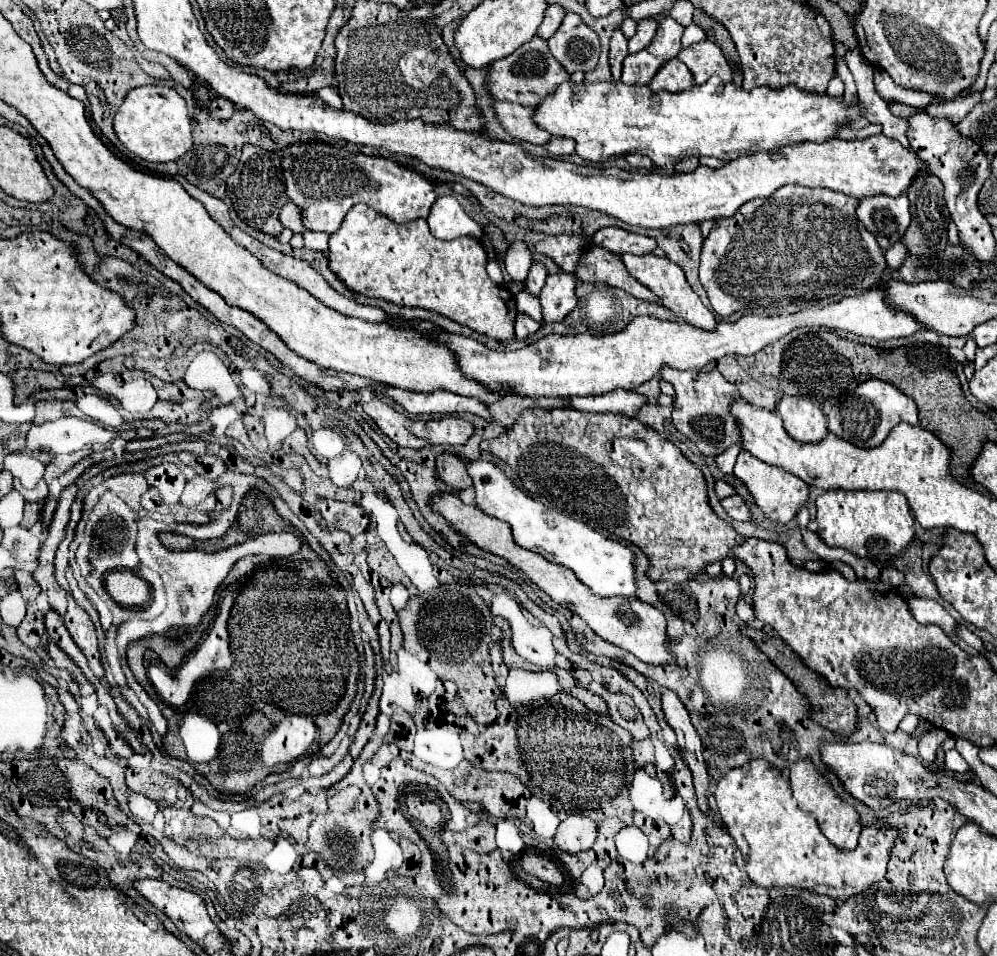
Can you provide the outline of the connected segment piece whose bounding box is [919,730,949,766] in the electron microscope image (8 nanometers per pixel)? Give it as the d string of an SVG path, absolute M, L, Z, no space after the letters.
M931 730L931 732L923 734L923 738L919 740L919 752L921 752L919 756L921 756L921 762L925 762L925 766L935 762L935 752L947 736L949 734L943 730Z

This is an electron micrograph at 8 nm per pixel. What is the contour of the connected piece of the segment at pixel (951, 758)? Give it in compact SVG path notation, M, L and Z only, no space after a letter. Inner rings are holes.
M949 750L949 752L945 754L945 770L963 774L969 772L969 766L967 766L965 758L963 758L957 750Z

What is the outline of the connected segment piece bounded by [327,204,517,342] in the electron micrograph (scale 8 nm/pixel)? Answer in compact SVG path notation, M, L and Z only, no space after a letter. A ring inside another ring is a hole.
M367 204L353 206L343 222L341 228L329 238L329 270L353 292L379 298L385 302L393 302L399 306L417 306L425 310L433 310L437 314L447 316L449 320L469 326L471 330L485 334L493 340L513 340L515 338L515 316L517 308L513 296L505 292L501 286L489 280L485 272L487 254L477 238L461 236L455 240L437 240L427 226L427 220L419 218L407 224L395 224L383 214L377 214Z

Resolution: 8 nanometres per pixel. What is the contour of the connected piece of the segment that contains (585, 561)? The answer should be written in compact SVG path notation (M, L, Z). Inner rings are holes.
M469 462L467 472L473 478L477 508L497 520L507 522L513 530L513 540L519 546L535 550L549 562L567 566L575 572L579 582L589 586L599 596L635 596L637 584L633 578L633 552L627 546L601 536L587 524L577 522L541 504L539 500L533 500L493 462Z

